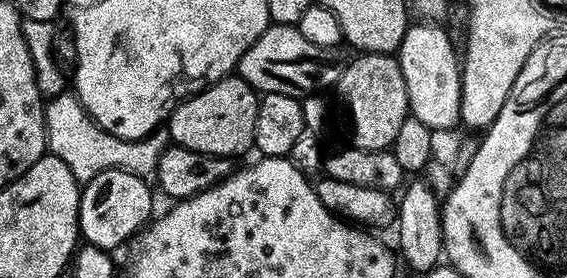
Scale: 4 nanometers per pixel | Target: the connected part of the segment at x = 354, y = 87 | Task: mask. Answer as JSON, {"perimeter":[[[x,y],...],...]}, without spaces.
{"perimeter":[[[368,52],[353,57],[355,60],[343,67],[336,85],[338,104],[342,107],[342,124],[346,127],[349,143],[364,150],[389,149],[400,126],[404,126],[410,112],[406,83],[397,55]]]}

